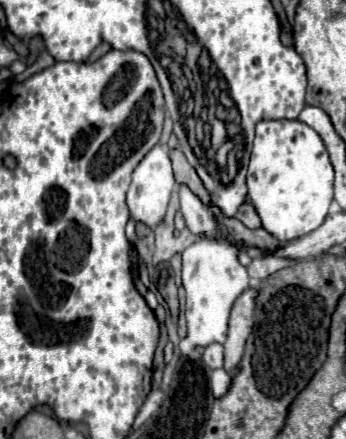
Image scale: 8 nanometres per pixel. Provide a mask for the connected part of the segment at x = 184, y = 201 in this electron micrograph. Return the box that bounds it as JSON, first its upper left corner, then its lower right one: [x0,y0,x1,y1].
[178,184,216,236]

